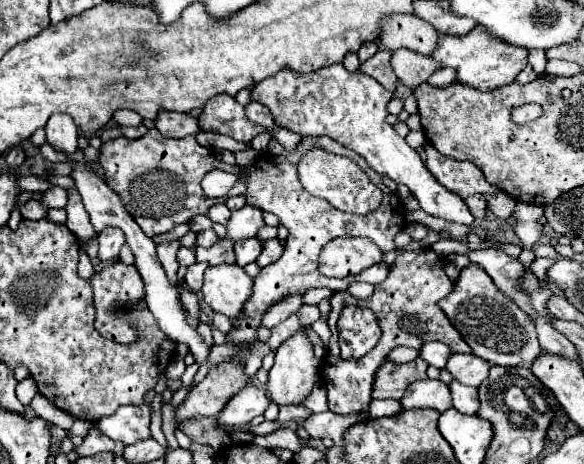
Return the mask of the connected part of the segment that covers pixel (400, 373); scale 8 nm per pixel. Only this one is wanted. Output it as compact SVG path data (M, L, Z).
M420 358L406 364L394 364L390 360L384 360L374 374L372 398L400 400L412 382L426 378L426 368L428 364Z

